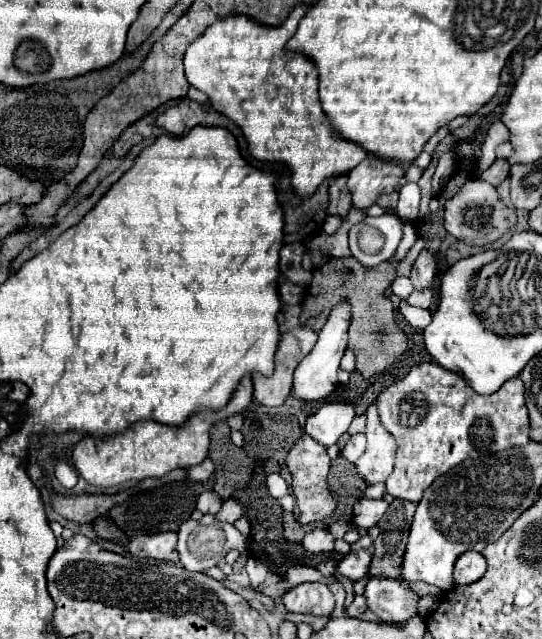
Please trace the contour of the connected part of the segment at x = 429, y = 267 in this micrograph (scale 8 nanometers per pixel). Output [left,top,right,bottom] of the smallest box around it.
[411,249,435,291]

